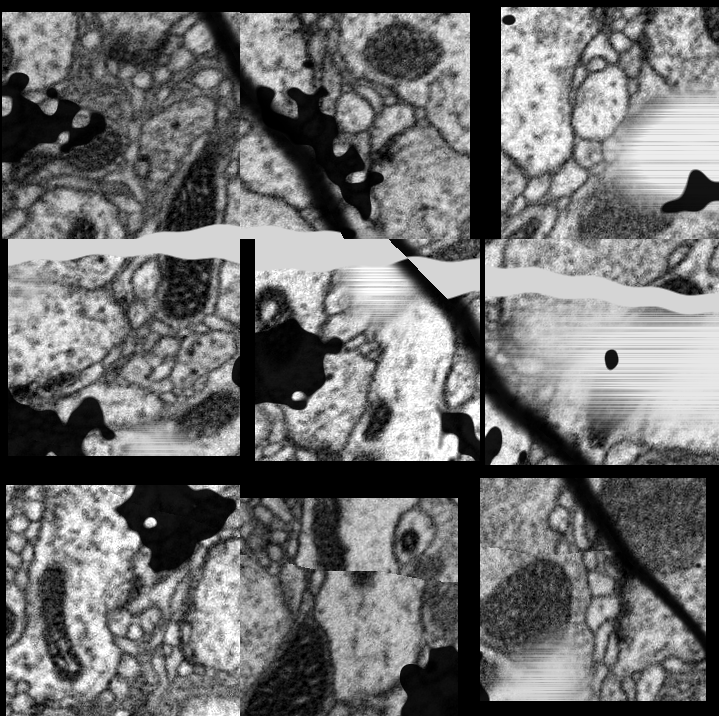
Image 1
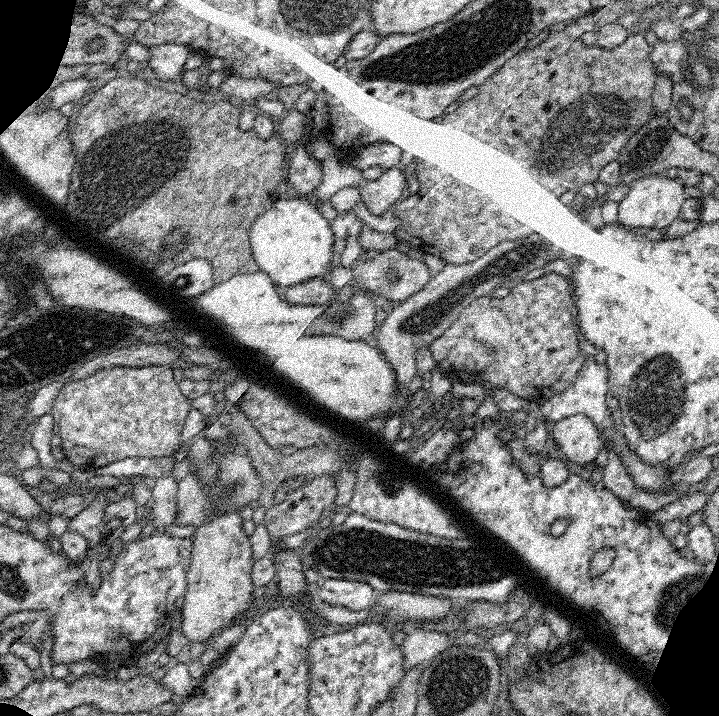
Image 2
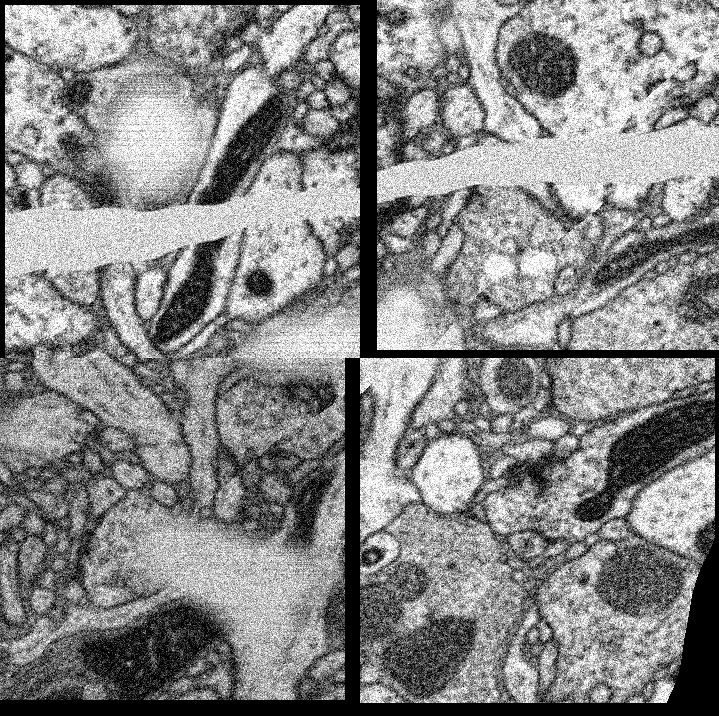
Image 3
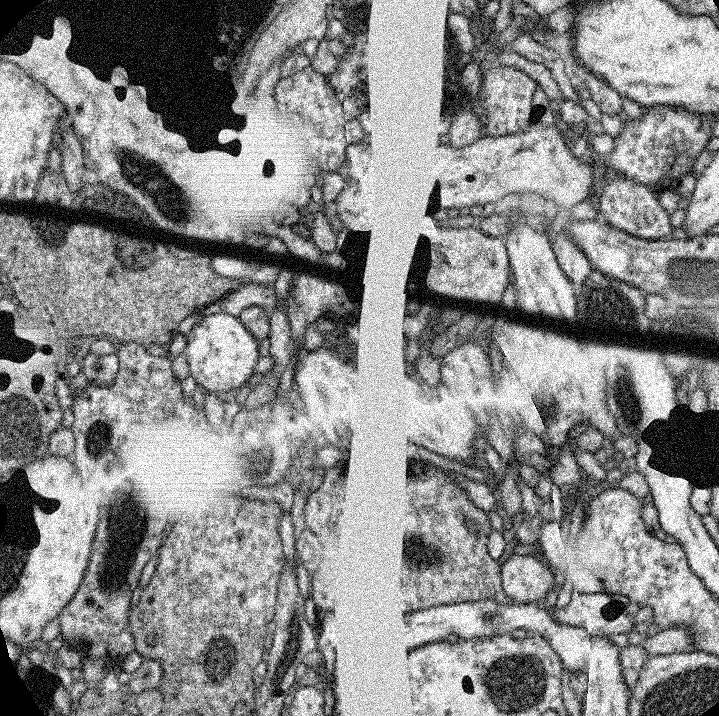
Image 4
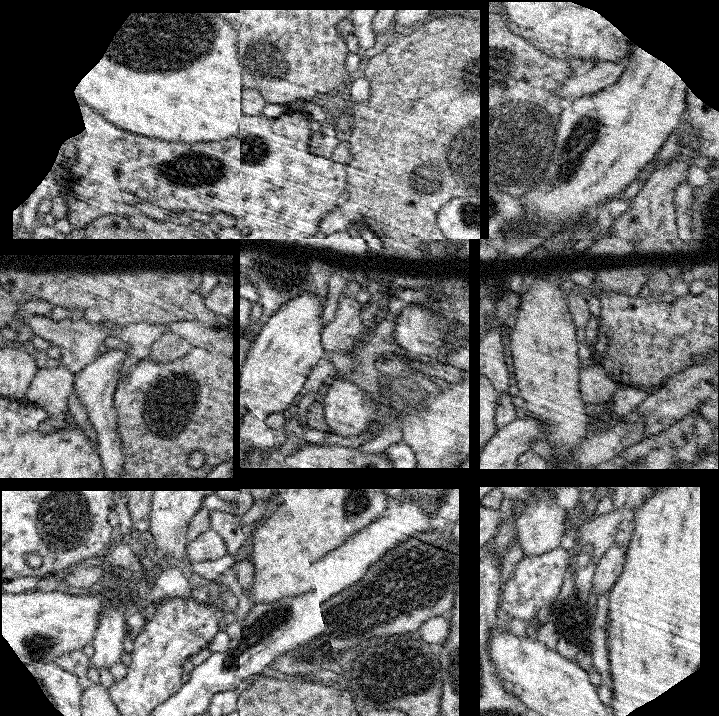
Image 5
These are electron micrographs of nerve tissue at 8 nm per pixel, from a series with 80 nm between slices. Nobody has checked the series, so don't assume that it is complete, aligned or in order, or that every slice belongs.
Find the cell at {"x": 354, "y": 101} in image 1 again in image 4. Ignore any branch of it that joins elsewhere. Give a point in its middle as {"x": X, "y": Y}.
{"x": 523, "y": 577}

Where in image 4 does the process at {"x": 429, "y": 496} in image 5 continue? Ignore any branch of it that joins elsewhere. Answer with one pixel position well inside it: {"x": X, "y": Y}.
{"x": 473, "y": 269}

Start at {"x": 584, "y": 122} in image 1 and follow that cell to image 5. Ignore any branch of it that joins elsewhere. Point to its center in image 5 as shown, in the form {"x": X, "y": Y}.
{"x": 11, "y": 373}

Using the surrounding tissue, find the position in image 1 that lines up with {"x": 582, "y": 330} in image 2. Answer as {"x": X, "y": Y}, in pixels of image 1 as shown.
{"x": 447, "y": 140}

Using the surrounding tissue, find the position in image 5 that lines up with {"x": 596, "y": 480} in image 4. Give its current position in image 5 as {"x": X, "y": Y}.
{"x": 235, "y": 592}

